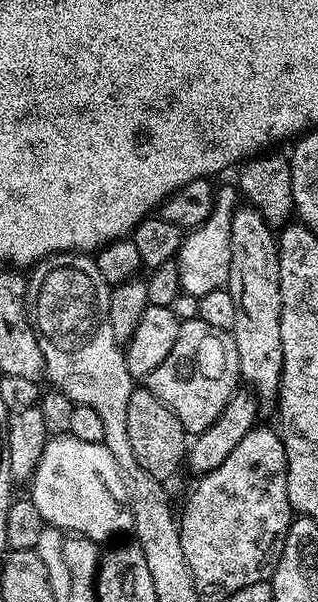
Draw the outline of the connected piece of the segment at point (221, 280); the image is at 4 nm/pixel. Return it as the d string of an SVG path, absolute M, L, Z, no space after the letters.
M234 185L231 186L223 186L220 190L218 187L214 191L215 203L211 209L211 214L196 230L186 231L177 255L179 289L182 293L197 299L205 296L205 292L222 290L227 284L233 216L241 205L240 191Z

